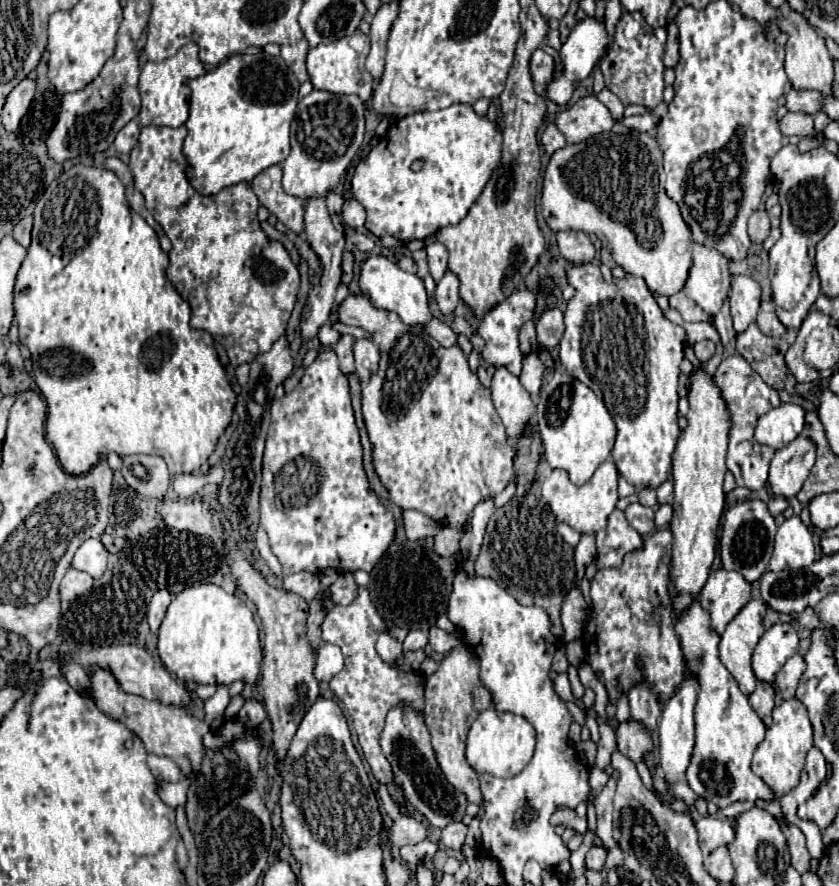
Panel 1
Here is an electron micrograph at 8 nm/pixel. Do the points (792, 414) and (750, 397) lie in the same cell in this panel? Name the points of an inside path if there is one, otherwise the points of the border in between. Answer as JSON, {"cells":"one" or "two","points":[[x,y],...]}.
{"cells":"two","points":[[775,450],[756,441],[755,428],[758,419],[764,413],[779,407],[781,402]]}

